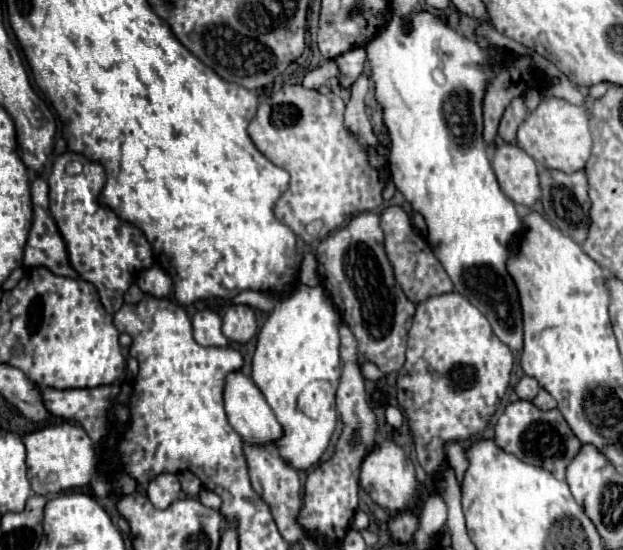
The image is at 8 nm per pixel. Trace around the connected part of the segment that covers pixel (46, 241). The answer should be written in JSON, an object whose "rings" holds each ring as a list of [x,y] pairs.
{"rings":[[[32,178],[32,206],[34,222],[24,248],[26,266],[46,266],[58,276],[78,278],[76,270],[68,262],[64,238],[48,210],[48,184],[44,178]]]}

